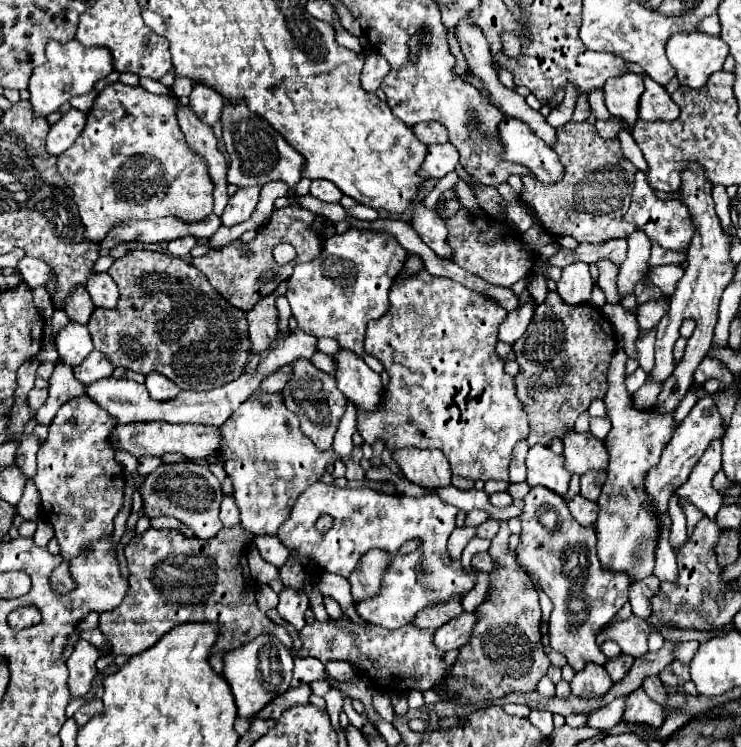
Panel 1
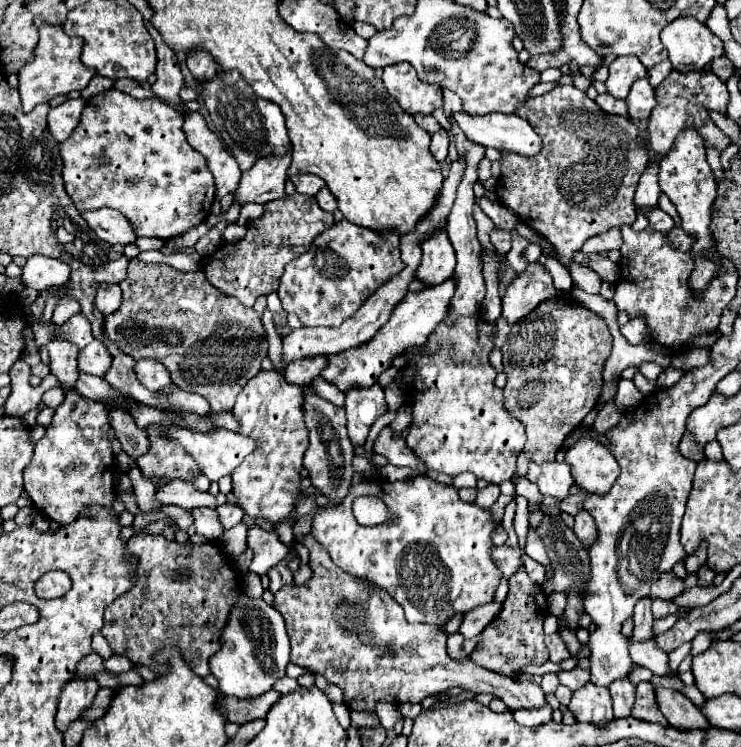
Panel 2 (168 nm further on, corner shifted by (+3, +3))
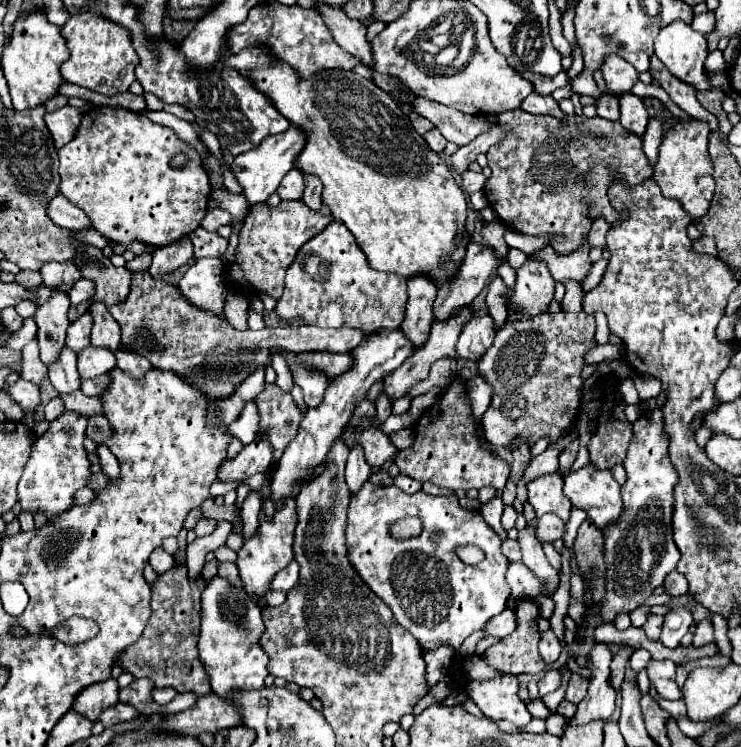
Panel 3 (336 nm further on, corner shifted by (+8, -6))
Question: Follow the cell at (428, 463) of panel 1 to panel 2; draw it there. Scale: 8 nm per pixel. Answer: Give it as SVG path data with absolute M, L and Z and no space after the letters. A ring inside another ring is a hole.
M385 427L379 433L379 437L377 437L375 445L373 445L373 451L383 455L383 457L387 457L387 461L391 465L409 467L409 469L413 469L413 471L417 471L421 475L427 471L425 465L421 465L421 461L417 461L417 455L413 455L411 449L405 445L405 439L395 437L389 427Z

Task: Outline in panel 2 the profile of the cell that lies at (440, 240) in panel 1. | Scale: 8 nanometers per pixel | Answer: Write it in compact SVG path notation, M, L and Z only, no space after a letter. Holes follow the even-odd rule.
M437 231L421 243L423 259L417 269L417 279L427 285L439 285L455 271L455 251L447 237L447 231Z

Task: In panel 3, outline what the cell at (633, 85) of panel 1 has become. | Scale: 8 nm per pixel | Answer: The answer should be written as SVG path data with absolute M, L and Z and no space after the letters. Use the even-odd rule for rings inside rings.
M610 54L608 58L604 58L604 66L600 66L600 72L604 76L604 82L610 94L628 92L638 80L636 68L616 54Z

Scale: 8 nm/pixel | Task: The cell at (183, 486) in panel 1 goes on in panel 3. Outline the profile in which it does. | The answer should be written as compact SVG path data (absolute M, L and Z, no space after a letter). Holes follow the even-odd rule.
M202 518L202 520L198 520L198 526L194 526L194 532L196 532L196 536L208 536L214 532L214 528L216 528L216 520Z

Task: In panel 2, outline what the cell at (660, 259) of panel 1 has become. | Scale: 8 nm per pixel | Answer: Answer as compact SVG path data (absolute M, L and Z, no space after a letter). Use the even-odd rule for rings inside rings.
M681 227L673 229L673 231L669 233L667 241L669 241L669 245L673 245L677 251L689 251L689 249L691 249L691 243L693 243L691 237L689 237Z

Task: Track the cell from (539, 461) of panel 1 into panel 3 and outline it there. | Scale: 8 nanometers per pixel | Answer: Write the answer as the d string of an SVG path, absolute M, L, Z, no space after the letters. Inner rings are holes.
M556 472L538 476L536 480L528 482L528 502L536 510L536 516L552 512L562 522L568 522L572 502L568 496L564 496L562 486L564 486L564 480Z

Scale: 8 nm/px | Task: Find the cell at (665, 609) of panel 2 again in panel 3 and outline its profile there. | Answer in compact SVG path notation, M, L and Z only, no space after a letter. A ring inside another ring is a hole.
M650 614L648 620L646 620L646 624L642 628L644 628L644 632L646 632L646 636L650 640L658 640L660 638L660 632L662 632L662 616Z

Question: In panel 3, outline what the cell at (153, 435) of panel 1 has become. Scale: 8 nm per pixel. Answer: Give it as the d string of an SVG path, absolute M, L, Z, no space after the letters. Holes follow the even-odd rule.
M258 440L258 442L246 444L244 450L232 462L222 462L222 466L218 468L218 478L242 482L252 474L266 472L272 462L274 462L272 444L266 440Z

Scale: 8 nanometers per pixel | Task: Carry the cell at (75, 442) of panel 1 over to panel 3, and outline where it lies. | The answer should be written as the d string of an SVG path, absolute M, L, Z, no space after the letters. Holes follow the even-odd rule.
M62 412L50 428L34 442L30 458L24 466L20 484L18 484L18 502L26 512L44 510L46 518L54 518L64 510L72 508L74 492L84 488L88 482L90 462L84 450L84 432L86 432L88 416L78 412Z

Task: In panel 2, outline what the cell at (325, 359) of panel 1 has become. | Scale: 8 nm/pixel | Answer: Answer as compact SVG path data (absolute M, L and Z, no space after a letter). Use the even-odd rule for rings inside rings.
M447 279L441 285L423 289L419 293L407 293L405 299L395 307L391 319L373 335L371 341L367 341L361 347L347 349L341 353L335 353L333 357L327 357L327 367L321 371L321 377L333 385L337 385L341 391L347 391L351 387L369 387L377 381L377 377L391 365L391 361L401 355L409 347L421 347L425 345L429 333L437 327L437 323L445 317L445 309L449 307L449 301L453 297L455 279Z

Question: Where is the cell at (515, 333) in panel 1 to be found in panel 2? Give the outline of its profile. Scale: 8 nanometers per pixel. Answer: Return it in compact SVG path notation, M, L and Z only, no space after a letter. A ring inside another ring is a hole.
M531 263L525 273L517 275L503 297L503 317L509 325L515 325L521 317L531 313L537 303L557 297L551 275L543 265Z

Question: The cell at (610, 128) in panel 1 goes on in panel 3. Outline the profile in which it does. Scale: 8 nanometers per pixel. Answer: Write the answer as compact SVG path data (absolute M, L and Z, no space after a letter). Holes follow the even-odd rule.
M602 94L602 98L596 102L598 116L608 118L608 120L618 120L618 98L612 98L612 94Z

